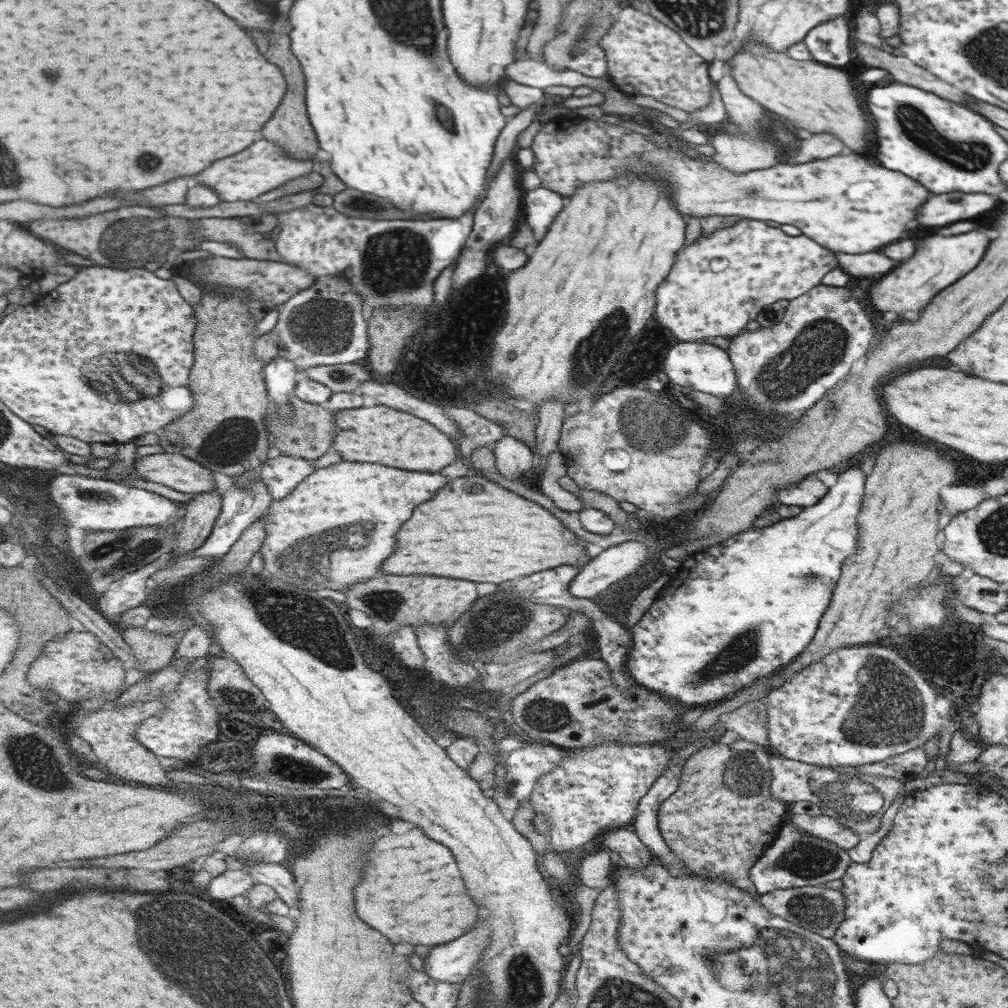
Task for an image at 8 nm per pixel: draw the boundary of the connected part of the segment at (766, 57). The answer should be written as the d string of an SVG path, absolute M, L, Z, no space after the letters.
M747 41L739 47L728 60L728 66L729 75L745 96L785 118L789 124L797 124L795 130L801 128L811 134L827 132L845 142L844 146L853 152L865 152L867 122L863 110L855 102L853 88L845 72L839 72L835 67L827 68L813 59L795 60L755 41Z

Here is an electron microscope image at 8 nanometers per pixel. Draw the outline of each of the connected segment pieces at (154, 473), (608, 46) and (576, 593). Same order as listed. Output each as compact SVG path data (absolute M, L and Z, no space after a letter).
M156 453L135 459L138 476L151 482L166 484L189 494L214 491L217 486L210 468L181 453Z
M634 6L612 14L610 29L599 40L608 65L607 78L613 88L628 96L642 94L691 113L709 102L712 83L706 71L707 61L697 56L671 28L643 14Z
M630 538L628 541L603 549L597 556L589 558L588 562L580 568L575 578L571 580L568 591L571 596L591 600L601 590L607 590L611 584L621 582L621 580L633 576L635 572L639 572L647 564L649 556L651 556L651 550L649 550L647 543L638 542L635 538Z

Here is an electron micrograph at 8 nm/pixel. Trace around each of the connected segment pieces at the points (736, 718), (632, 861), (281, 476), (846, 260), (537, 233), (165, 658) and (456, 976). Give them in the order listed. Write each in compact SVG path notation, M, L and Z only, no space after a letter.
M758 700L750 701L731 713L721 715L719 720L723 722L726 730L719 742L731 745L741 738L770 752L770 749L767 749L768 729L763 723L763 710L763 700Z
M617 828L601 836L601 844L620 856L622 866L641 868L652 861L649 849L636 837L633 829Z
M281 454L265 461L258 471L274 500L284 500L317 470L313 462Z
M837 252L837 264L847 272L849 276L881 276L887 274L897 262L885 258L877 252L865 252L865 254L841 254Z
M538 186L531 191L525 190L523 207L525 207L525 222L536 240L543 238L549 224L561 210L561 196L552 189Z
M130 627L121 630L120 636L123 641L130 647L136 661L139 664L139 670L144 671L148 677L144 677L146 680L152 675L153 672L160 671L168 664L171 664L175 652L177 651L178 638L169 634L159 634L157 632L145 630L143 627Z
M479 924L473 932L467 932L465 936L459 936L449 944L433 948L433 956L423 960L423 974L446 983L461 983L470 978L475 971L476 962L489 942L487 938L487 924Z

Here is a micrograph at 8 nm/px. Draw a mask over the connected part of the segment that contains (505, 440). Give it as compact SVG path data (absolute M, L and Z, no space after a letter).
M505 434L493 446L494 466L505 479L520 481L532 467L532 453L521 441Z

